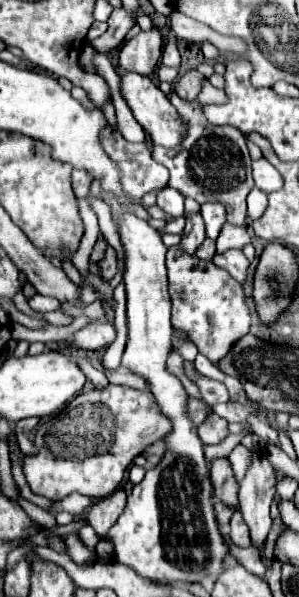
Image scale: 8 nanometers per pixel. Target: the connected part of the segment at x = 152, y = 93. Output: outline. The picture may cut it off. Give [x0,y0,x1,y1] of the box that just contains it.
[120,72,184,148]

